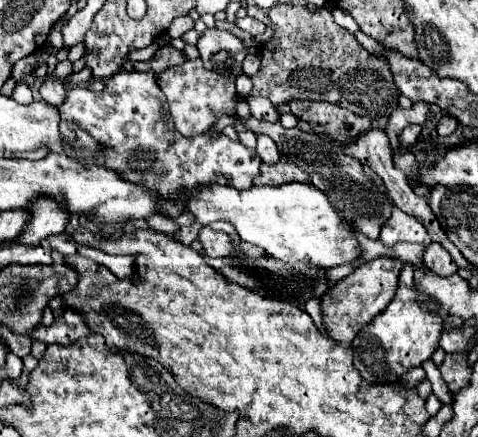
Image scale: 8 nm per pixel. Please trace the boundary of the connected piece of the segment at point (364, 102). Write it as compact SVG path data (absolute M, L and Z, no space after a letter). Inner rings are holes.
M275 4L267 12L269 20L275 24L275 32L267 44L261 46L261 64L259 72L251 78L253 80L253 90L251 94L261 94L271 100L273 106L285 104L291 98L309 98L309 100L327 100L333 104L341 104L341 108L347 108L359 116L369 116L371 120L389 116L397 106L399 90L393 82L393 74L383 58L377 58L369 54L357 40L355 36L337 26L333 22L333 16L329 10L321 8L317 12L307 12L303 4Z

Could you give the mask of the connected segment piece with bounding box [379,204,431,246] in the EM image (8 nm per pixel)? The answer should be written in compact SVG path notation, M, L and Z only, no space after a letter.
M394 204L391 218L381 228L379 240L385 246L393 246L395 242L431 242L423 224L401 212Z

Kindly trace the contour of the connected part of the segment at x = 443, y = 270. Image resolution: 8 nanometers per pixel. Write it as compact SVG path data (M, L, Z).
M435 242L425 248L423 262L437 276L449 276L449 274L457 272L457 264L449 256L449 252L441 244L435 244Z

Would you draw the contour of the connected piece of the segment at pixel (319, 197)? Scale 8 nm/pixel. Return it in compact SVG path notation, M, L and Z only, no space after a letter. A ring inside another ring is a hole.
M289 182L283 186L253 186L251 190L199 188L199 192L195 194L195 200L191 200L187 210L193 212L197 222L203 226L209 226L211 222L217 222L217 220L231 222L245 242L261 246L269 256L283 260L283 262L309 262L321 270L327 270L339 264L355 262L361 256L361 246L353 232L353 226L347 224L339 216L339 212L335 212L327 194L315 188L313 184Z

